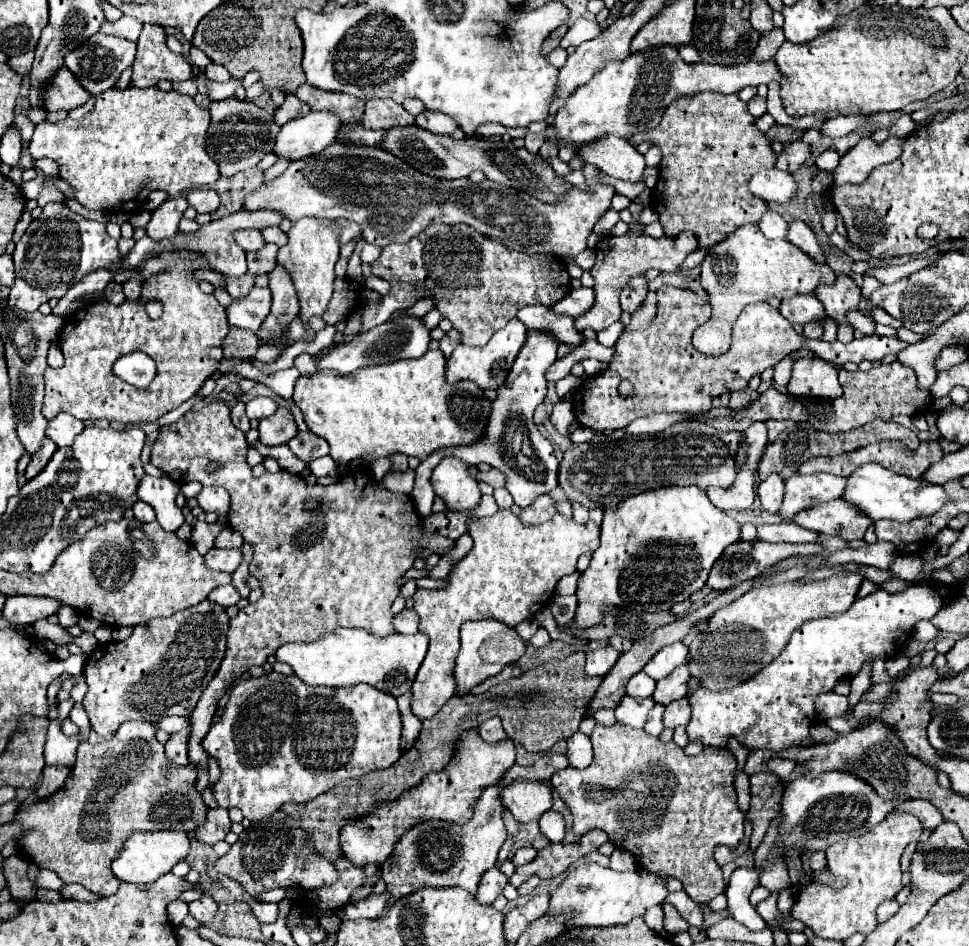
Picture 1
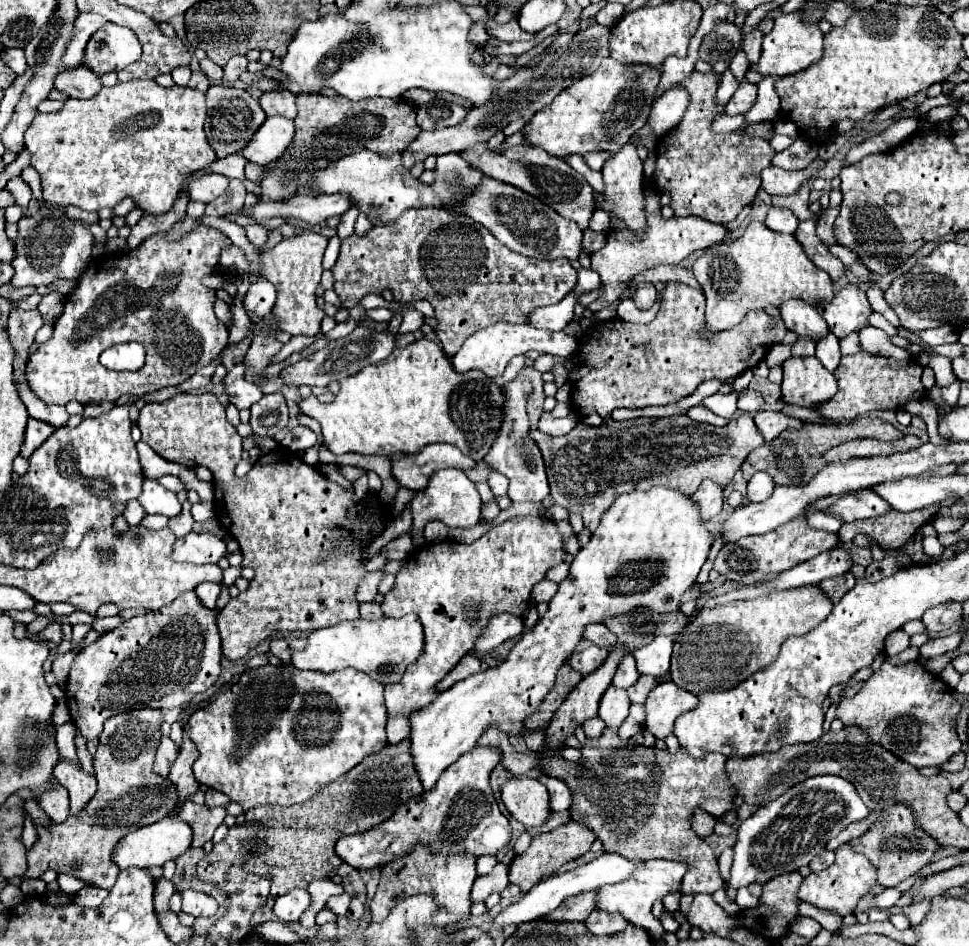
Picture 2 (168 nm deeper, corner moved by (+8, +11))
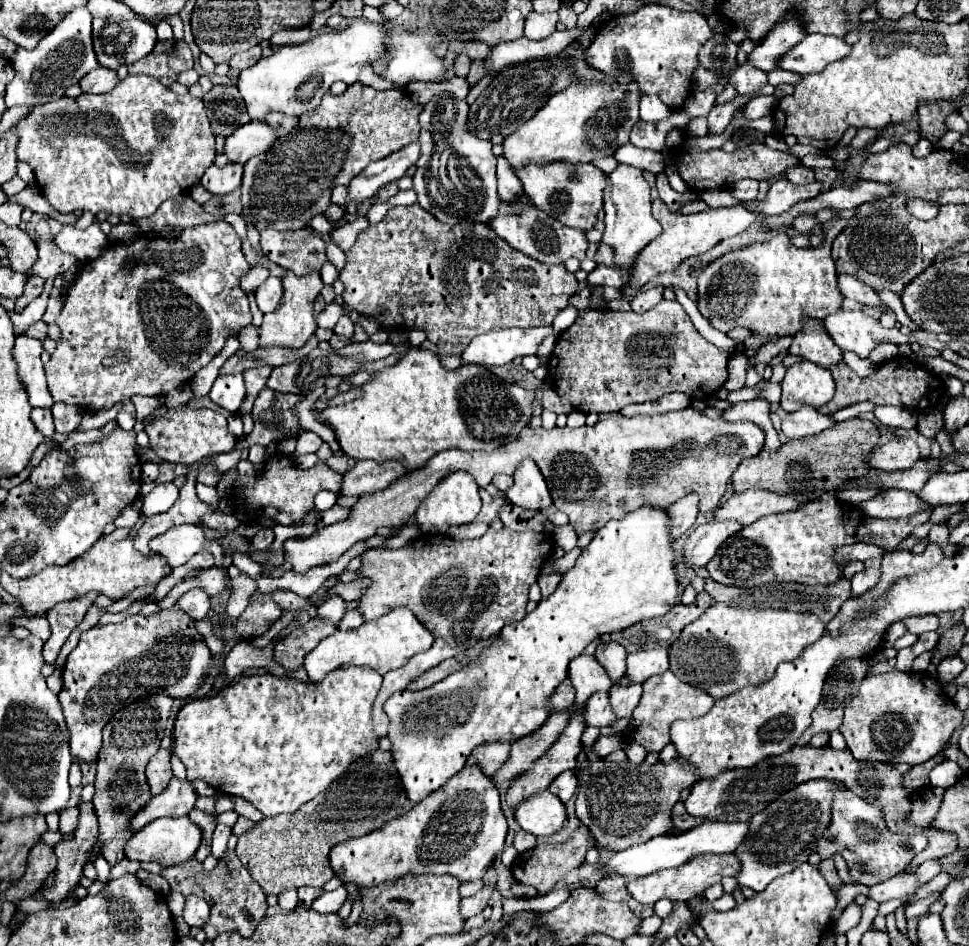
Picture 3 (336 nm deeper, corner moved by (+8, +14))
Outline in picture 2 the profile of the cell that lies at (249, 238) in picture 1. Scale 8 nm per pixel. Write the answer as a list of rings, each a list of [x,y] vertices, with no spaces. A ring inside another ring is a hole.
[[[247,225],[245,231],[247,231],[249,241],[251,241],[255,247],[261,249],[261,247],[267,243],[267,229],[265,229],[265,227],[261,227],[261,225]]]

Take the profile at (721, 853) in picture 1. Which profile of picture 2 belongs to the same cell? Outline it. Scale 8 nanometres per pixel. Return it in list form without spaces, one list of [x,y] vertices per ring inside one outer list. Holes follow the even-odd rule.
[[[695,809],[695,811],[693,811],[691,829],[693,829],[699,837],[705,837],[705,835],[713,833],[713,825],[715,825],[715,817],[713,817],[713,815],[709,815],[707,811],[701,811],[701,809]]]

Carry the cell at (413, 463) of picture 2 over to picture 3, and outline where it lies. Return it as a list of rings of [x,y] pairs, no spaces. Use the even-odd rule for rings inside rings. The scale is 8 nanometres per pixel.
[[[359,460],[351,470],[343,474],[343,496],[363,496],[373,494],[381,488],[387,488],[395,480],[399,480],[403,474],[407,474],[403,462],[387,460],[383,464],[373,460]]]

